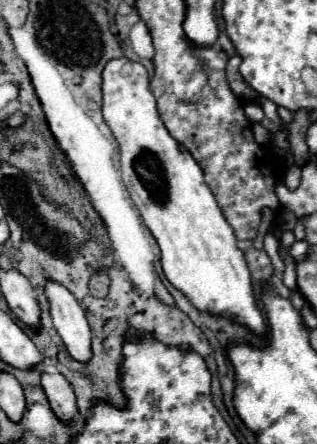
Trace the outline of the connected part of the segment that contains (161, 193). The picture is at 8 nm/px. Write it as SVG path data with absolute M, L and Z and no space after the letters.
M114 58L104 66L102 72L102 114L104 122L112 130L118 146L120 146L120 172L130 198L142 214L144 224L150 228L162 250L162 268L166 278L186 294L186 298L198 308L210 314L232 316L240 324L246 324L254 334L266 332L264 316L256 306L256 298L252 296L252 280L244 260L242 250L238 248L238 240L234 236L232 226L228 226L214 194L204 182L204 172L198 162L192 158L188 150L182 150L180 144L170 136L166 126L162 124L156 100L150 92L148 72L140 62L128 58Z

